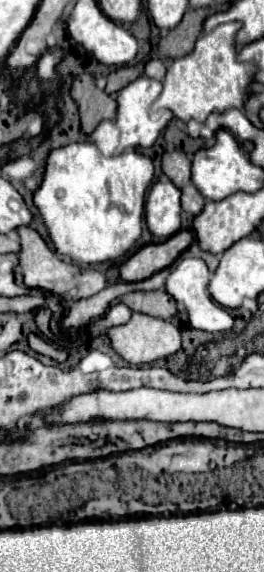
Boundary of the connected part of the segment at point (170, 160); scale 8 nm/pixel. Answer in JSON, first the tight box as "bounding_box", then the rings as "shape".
{"bounding_box":[162,151,204,201],"shape":[[[172,151],[162,157],[162,171],[182,191],[182,201],[204,201],[190,179],[190,161],[184,151]]]}

